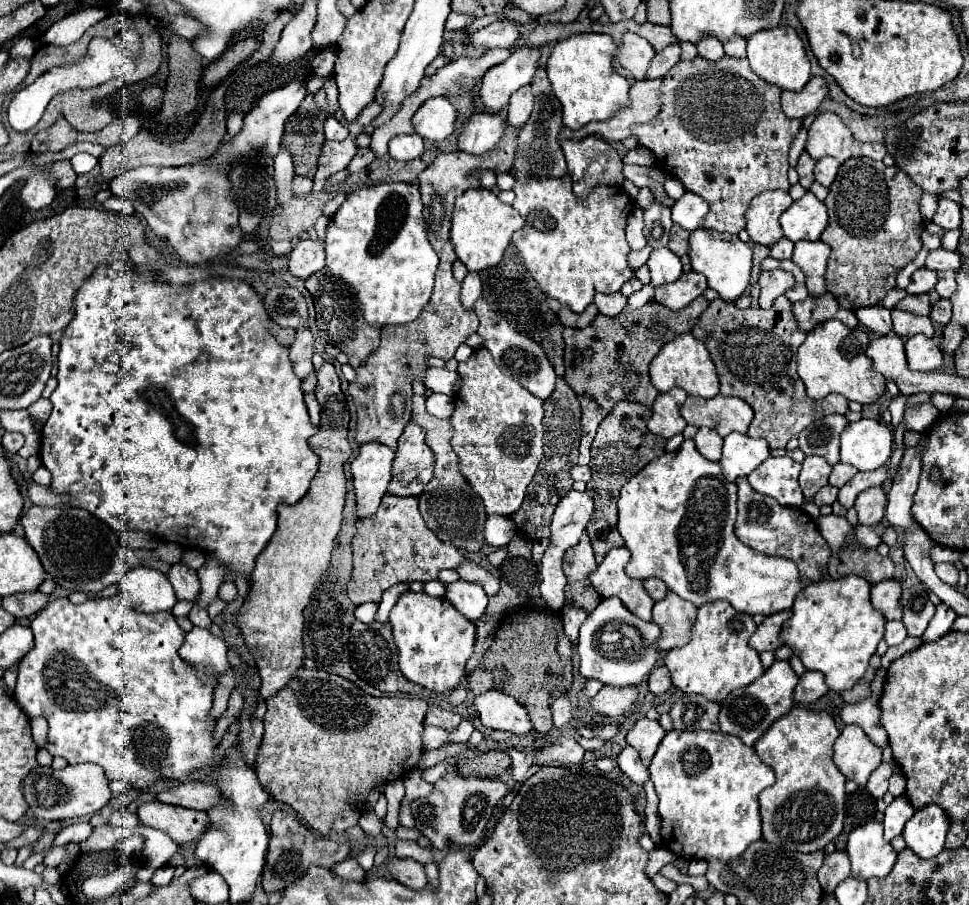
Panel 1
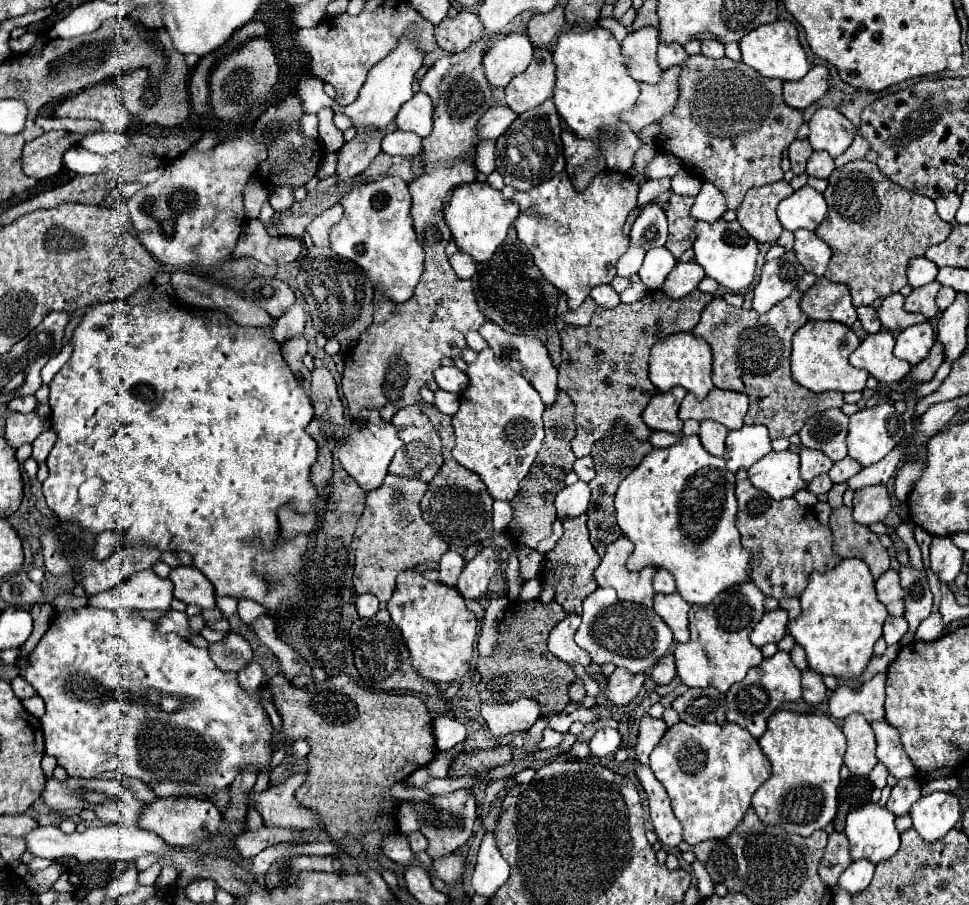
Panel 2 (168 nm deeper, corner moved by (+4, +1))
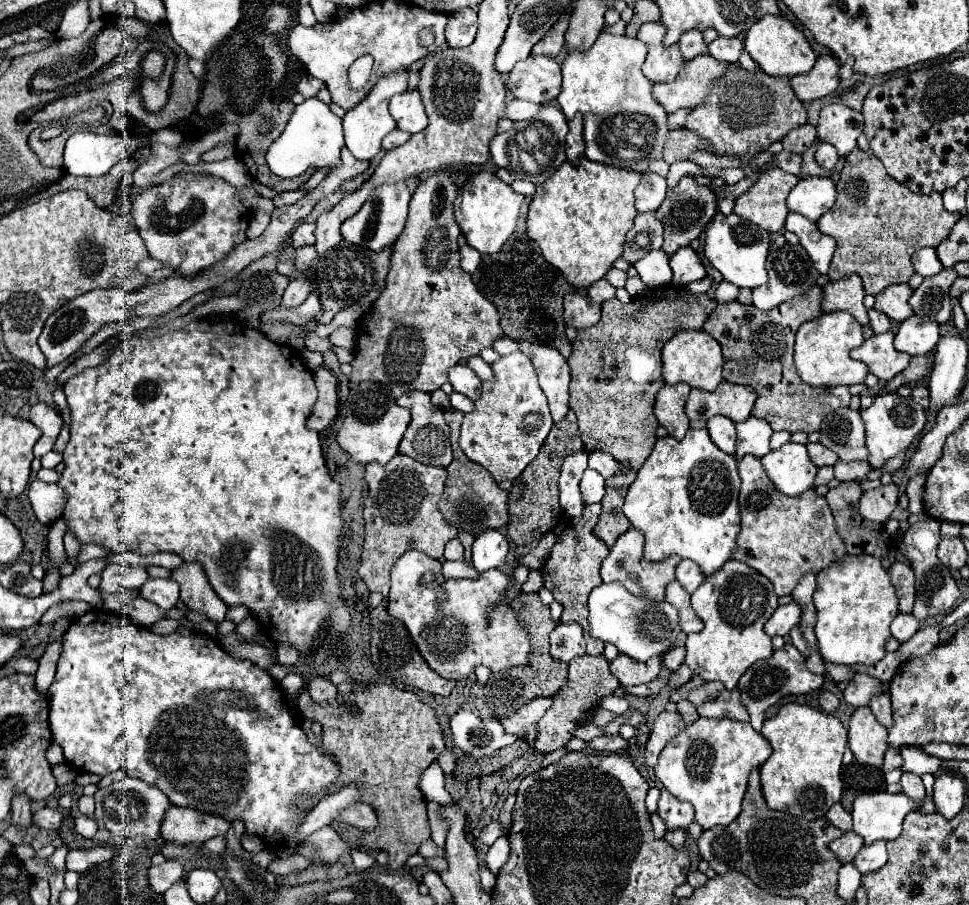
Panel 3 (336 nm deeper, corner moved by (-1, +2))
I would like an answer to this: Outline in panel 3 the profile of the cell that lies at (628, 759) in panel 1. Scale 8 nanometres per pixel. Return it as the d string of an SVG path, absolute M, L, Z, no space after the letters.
M662 792L658 802L658 814L666 822L666 828L688 828L688 824L694 820L694 810L690 804L676 800L670 792Z

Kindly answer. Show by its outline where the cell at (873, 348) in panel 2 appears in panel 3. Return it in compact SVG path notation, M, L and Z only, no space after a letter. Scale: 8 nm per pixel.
M884 332L884 334L874 334L868 340L864 340L862 346L850 352L850 356L858 362L864 362L870 370L870 374L878 376L880 380L892 380L898 372L902 372L910 356L904 352L898 352L892 344L894 332Z

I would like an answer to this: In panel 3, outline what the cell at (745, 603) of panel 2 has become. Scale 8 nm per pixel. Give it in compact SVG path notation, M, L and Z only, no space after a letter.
M728 560L720 572L706 576L692 594L692 608L702 618L704 628L688 634L684 662L700 678L720 680L728 690L734 690L740 676L756 660L772 656L772 638L764 632L764 624L778 608L778 596L772 590L772 582L754 568L748 568L748 564Z

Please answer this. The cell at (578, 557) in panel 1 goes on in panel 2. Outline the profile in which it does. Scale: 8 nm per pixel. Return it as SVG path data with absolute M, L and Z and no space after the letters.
M585 515L563 521L563 529L565 529L563 537L557 541L555 549L545 555L541 579L549 587L555 589L555 601L565 609L565 613L581 613L581 605L583 605L585 597L589 597L597 589L593 571L601 563L601 559L595 553L593 545L589 543L589 533L587 533L585 521L587 521Z

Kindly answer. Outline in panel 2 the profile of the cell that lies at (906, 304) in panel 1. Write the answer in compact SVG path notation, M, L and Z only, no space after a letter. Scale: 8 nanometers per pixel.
M937 281L913 289L911 295L905 299L905 309L909 313L923 313L927 319L933 319L937 315L935 295L939 289L941 289L941 285Z

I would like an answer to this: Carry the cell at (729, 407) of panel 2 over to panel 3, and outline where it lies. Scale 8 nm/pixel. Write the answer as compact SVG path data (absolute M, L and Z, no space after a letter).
M720 382L714 392L692 390L686 402L686 416L690 420L710 420L722 414L734 422L748 420L752 406L756 402L756 392L750 386Z

